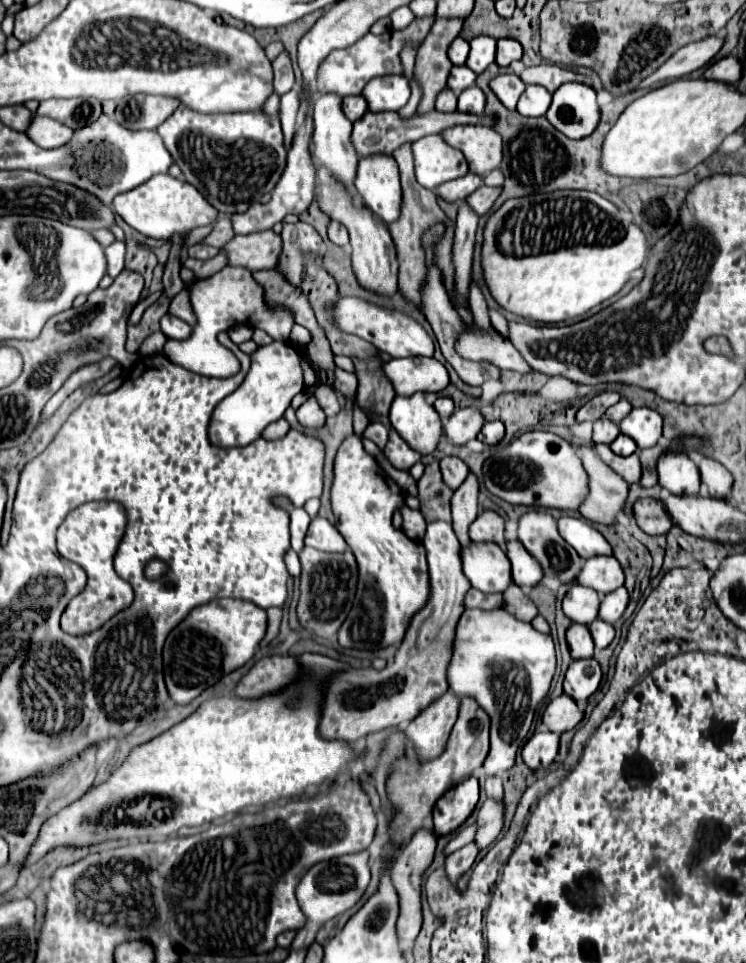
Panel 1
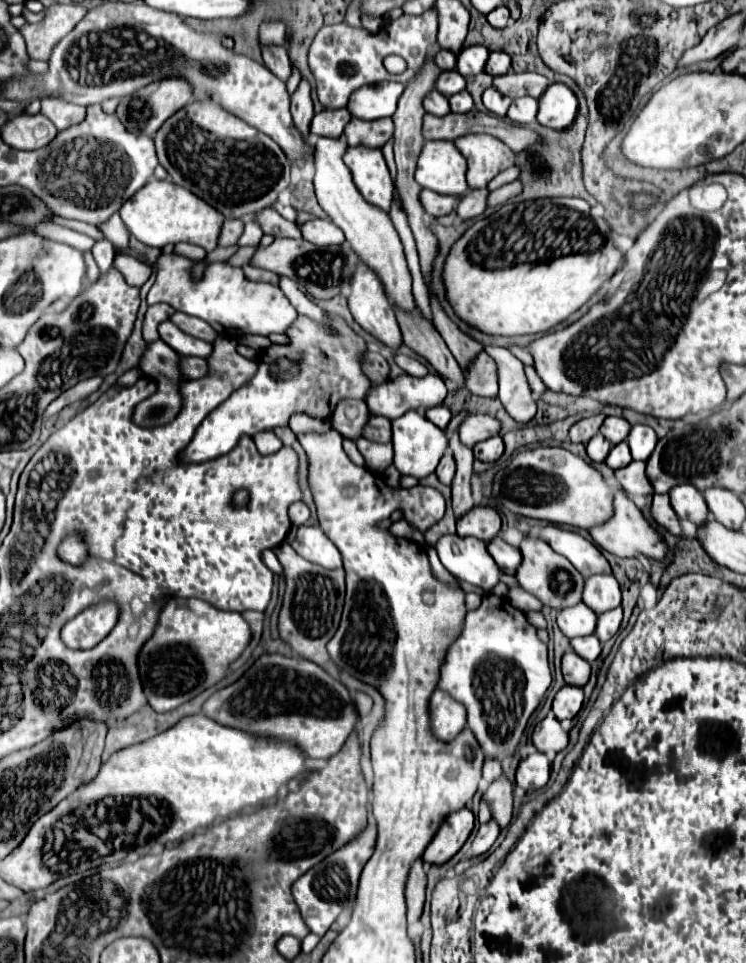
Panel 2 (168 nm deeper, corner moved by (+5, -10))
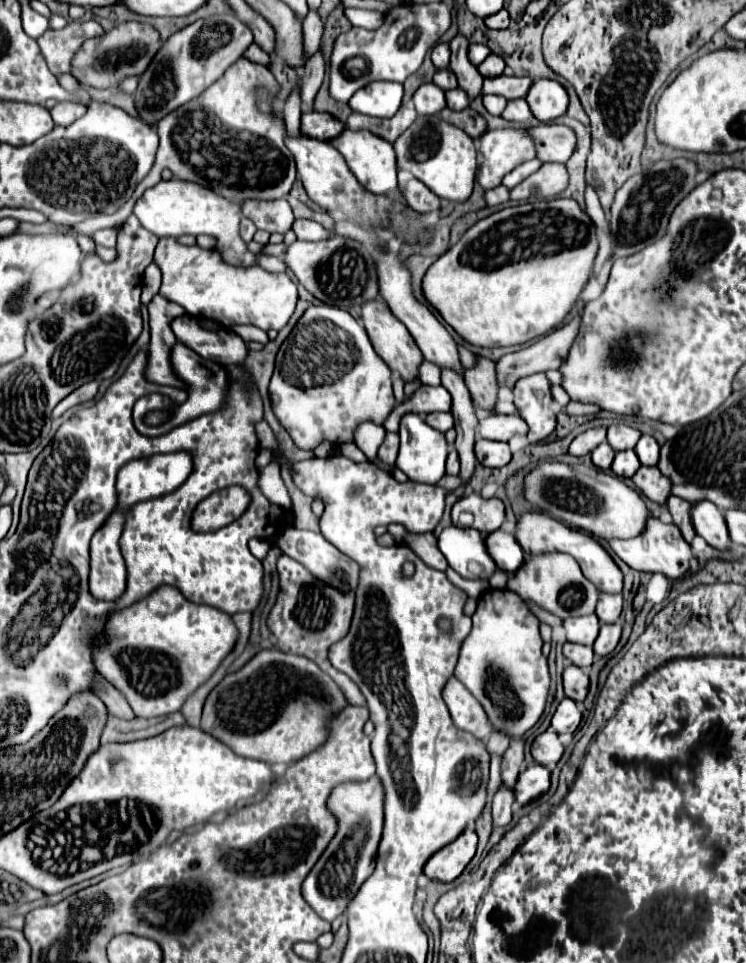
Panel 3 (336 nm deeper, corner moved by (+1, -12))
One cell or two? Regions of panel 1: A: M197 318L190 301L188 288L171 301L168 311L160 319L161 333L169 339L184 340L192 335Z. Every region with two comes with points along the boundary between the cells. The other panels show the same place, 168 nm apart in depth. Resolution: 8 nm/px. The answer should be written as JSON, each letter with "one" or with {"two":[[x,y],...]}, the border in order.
{"A":{"two":[[167,313],[185,320],[192,326]]}}

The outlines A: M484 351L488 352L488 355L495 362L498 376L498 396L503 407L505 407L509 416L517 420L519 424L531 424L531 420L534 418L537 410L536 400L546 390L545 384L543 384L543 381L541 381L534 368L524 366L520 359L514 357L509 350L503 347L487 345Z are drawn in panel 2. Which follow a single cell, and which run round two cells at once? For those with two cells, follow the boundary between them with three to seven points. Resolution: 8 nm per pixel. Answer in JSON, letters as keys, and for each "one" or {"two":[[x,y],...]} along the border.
{"A":{"two":[[524,366],[523,372],[528,387],[536,399]]}}

